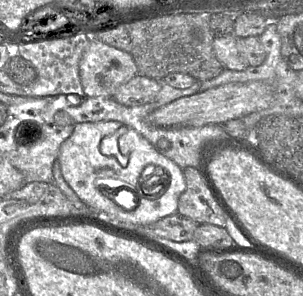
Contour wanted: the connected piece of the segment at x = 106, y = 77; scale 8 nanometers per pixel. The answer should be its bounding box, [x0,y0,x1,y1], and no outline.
[79,36,138,98]

